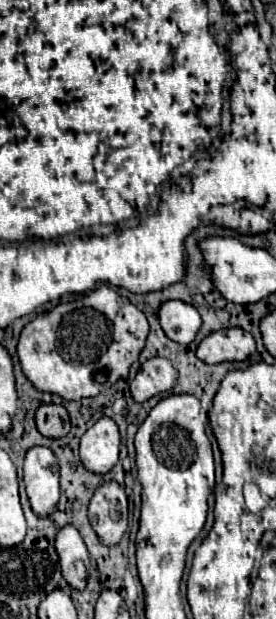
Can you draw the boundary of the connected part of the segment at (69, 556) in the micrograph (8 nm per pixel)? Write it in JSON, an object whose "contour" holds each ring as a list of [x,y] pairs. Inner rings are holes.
{"contour":[[[63,525],[55,535],[55,549],[59,555],[59,565],[63,577],[73,589],[83,589],[87,585],[89,551],[83,543],[81,533],[73,525]]]}

